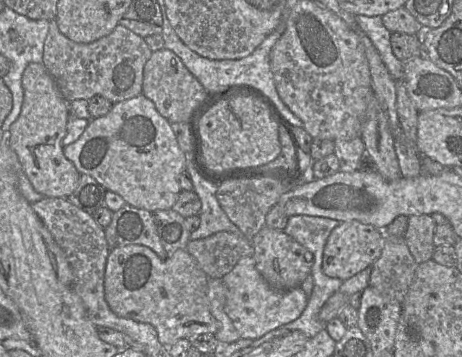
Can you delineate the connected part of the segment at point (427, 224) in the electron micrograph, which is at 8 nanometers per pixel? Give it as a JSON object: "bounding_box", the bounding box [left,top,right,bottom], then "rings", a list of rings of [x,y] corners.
{"bounding_box":[405,214,437,264],"rings":[[[429,214],[408,216],[405,243],[418,264],[432,259],[433,235],[437,224]]]}

